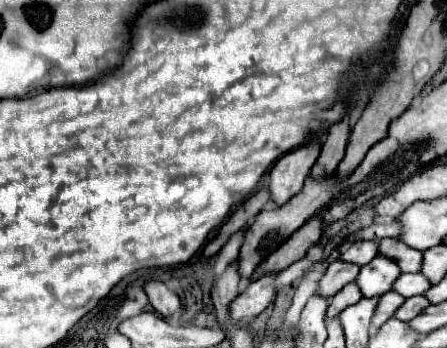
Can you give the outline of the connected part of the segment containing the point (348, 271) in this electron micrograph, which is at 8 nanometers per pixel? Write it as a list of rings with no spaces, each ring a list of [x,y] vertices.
[[[337,260],[337,262],[329,264],[327,272],[323,274],[323,278],[321,278],[319,284],[317,284],[317,292],[315,292],[315,294],[323,296],[323,298],[331,298],[331,296],[337,294],[345,284],[353,282],[353,280],[357,278],[357,274],[359,274],[359,266]]]

